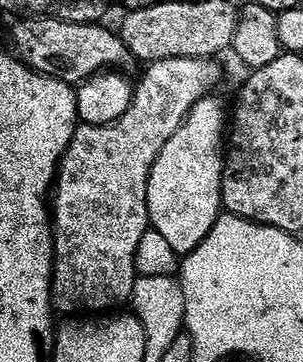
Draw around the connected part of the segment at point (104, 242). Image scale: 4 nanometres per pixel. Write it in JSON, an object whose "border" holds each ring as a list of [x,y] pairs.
{"border":[[[176,57],[175,59],[165,59],[164,61],[151,63],[145,68],[145,71],[146,76],[143,77],[142,84],[140,82],[137,84],[134,100],[128,109],[128,113],[124,113],[124,117],[120,117],[120,121],[116,121],[112,125],[79,126],[78,132],[72,137],[72,145],[68,145],[66,156],[58,164],[58,177],[52,192],[52,226],[54,228],[54,286],[52,288],[52,298],[55,312],[62,314],[63,311],[63,316],[66,317],[73,316],[75,313],[110,313],[115,309],[125,308],[131,302],[134,283],[137,282],[139,276],[136,269],[136,249],[140,249],[140,241],[144,241],[144,233],[151,230],[150,214],[148,213],[148,177],[152,173],[152,165],[156,165],[156,157],[160,157],[160,149],[164,149],[164,145],[168,145],[168,141],[172,141],[176,129],[180,129],[180,125],[184,125],[191,109],[200,100],[207,98],[213,92],[210,90],[222,79],[222,67],[214,59]]]}

